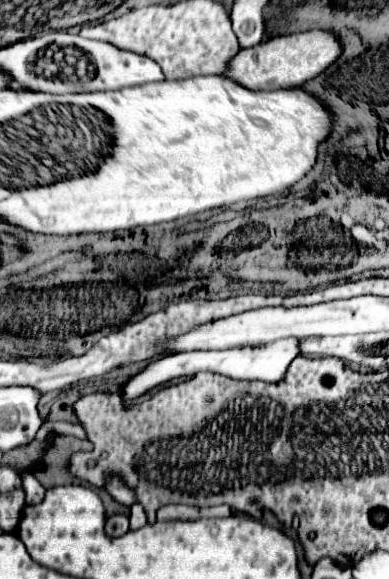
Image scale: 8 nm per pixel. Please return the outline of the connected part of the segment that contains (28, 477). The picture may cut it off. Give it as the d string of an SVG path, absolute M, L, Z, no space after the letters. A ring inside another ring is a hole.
M22 469L20 475L22 475L24 491L26 491L26 503L28 503L28 505L36 505L36 503L40 503L40 501L44 499L44 491L46 491L46 489L38 483L38 479L34 477L32 471Z

